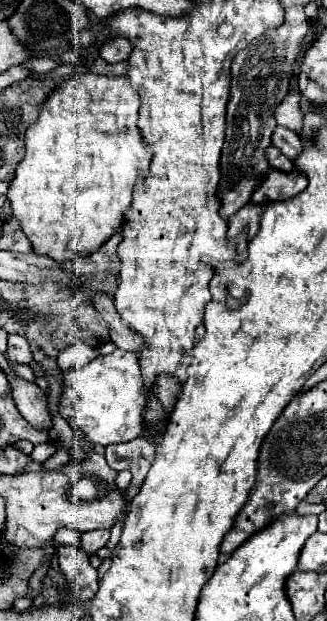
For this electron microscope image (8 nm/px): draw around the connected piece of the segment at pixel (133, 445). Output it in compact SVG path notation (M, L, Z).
M145 437L129 441L129 443L121 443L121 445L109 445L105 449L105 459L109 459L109 465L115 471L129 469L133 473L127 499L131 499L139 491L141 481L145 479L153 463L153 455L155 455L155 445L151 439L145 439Z

